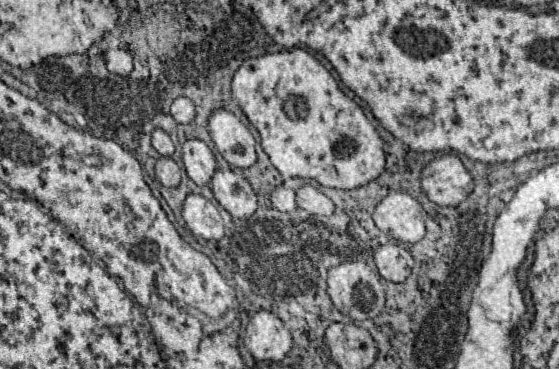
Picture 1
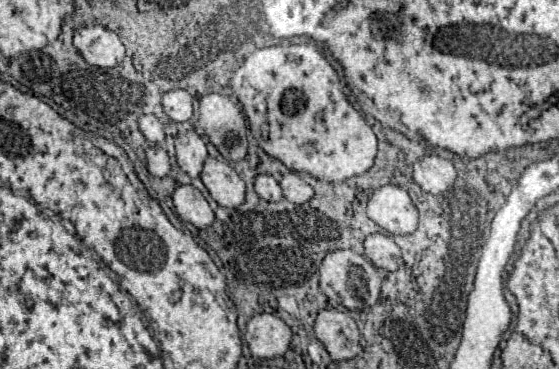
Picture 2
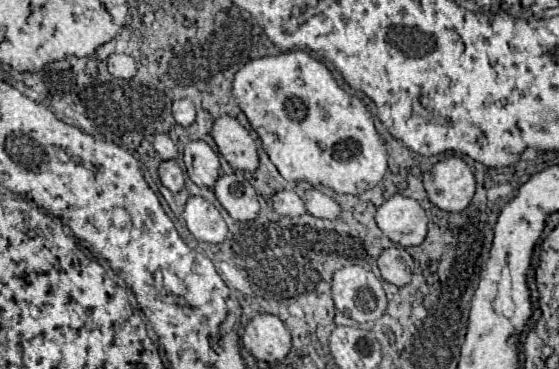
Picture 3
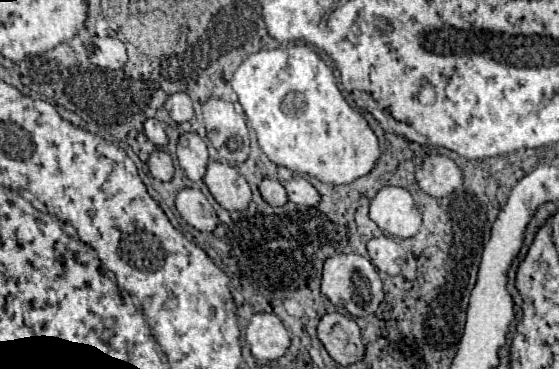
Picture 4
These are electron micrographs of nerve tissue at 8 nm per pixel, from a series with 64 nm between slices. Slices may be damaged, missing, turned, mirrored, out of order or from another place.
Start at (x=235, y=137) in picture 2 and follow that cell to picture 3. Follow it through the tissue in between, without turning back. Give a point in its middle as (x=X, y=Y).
(x=236, y=144)

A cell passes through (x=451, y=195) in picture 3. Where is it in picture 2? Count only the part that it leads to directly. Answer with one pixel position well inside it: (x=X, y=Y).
(x=435, y=175)

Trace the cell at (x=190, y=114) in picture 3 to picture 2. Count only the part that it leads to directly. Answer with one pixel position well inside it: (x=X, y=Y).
(x=177, y=104)

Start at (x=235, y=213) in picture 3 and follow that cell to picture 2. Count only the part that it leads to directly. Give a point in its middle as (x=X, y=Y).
(x=228, y=189)

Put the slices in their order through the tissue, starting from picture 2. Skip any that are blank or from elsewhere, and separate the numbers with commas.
2, 4, 1, 3

